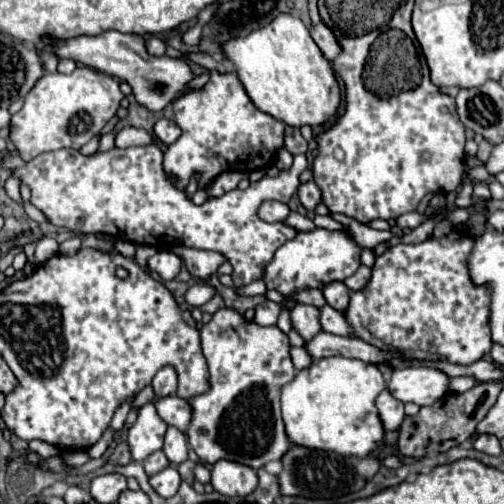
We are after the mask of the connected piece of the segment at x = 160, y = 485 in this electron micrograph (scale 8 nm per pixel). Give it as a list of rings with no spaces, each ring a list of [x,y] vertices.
[[[169,465],[167,469],[159,471],[157,475],[153,475],[149,481],[151,481],[153,489],[155,489],[161,497],[173,497],[173,495],[177,493],[179,485],[181,485],[181,477],[179,477],[177,469],[171,467],[171,465]]]

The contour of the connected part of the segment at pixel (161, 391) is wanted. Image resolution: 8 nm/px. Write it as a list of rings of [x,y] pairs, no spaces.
[[[167,365],[163,369],[157,371],[157,375],[153,377],[153,389],[157,397],[167,397],[167,395],[175,395],[177,391],[177,371],[175,367]]]

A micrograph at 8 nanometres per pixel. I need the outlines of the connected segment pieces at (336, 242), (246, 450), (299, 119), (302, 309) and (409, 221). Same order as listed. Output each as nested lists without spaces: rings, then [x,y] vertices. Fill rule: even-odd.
[[[315,229],[309,233],[299,233],[295,241],[287,241],[281,245],[267,267],[267,273],[263,277],[267,289],[275,289],[281,295],[291,295],[301,289],[323,289],[323,285],[329,285],[331,281],[345,281],[349,275],[353,275],[361,261],[361,247],[341,231],[329,231],[329,229]]]
[[[219,309],[213,319],[201,329],[201,351],[209,367],[209,391],[187,399],[191,405],[191,423],[187,427],[187,441],[203,465],[215,465],[221,459],[261,469],[265,463],[283,457],[291,447],[285,433],[285,423],[279,409],[279,391],[295,377],[295,367],[289,355],[289,339],[279,327],[261,327],[255,321],[245,321],[233,309]]]
[[[281,13],[261,29],[221,43],[221,51],[233,65],[255,107],[277,121],[293,127],[313,127],[325,123],[337,113],[341,91],[331,73],[331,63],[323,57],[301,19]]]
[[[297,303],[297,305],[291,309],[291,323],[293,323],[293,329],[295,329],[305,341],[309,341],[311,337],[315,337],[315,333],[321,331],[319,309],[313,307],[313,305]]]
[[[407,213],[407,215],[403,215],[403,217],[399,217],[397,219],[397,225],[401,227],[401,229],[405,229],[405,227],[417,227],[417,225],[421,225],[421,223],[425,222],[426,219],[433,219],[435,216],[429,216],[429,215],[419,215],[419,213]]]

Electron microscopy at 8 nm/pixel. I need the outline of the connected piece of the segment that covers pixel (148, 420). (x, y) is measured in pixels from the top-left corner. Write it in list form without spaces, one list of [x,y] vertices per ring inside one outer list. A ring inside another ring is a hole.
[[[147,403],[141,407],[137,421],[131,425],[127,433],[127,445],[131,451],[133,461],[143,461],[151,453],[159,451],[163,447],[163,435],[165,435],[165,421],[155,413],[155,405]]]

